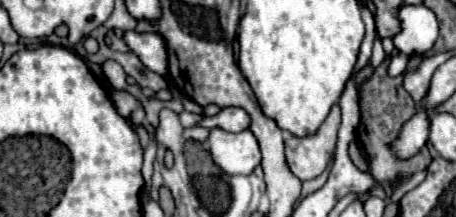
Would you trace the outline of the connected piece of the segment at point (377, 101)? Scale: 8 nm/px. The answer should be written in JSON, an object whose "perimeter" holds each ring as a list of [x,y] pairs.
{"perimeter":[[[386,60],[382,62],[380,68],[374,70],[374,74],[370,78],[366,78],[360,86],[358,86],[358,102],[360,102],[360,112],[362,112],[362,120],[360,120],[360,126],[358,126],[358,134],[356,134],[356,140],[360,142],[360,146],[364,148],[364,152],[368,154],[368,162],[370,162],[370,172],[374,174],[374,178],[378,182],[394,182],[396,184],[396,178],[400,176],[410,176],[414,172],[420,172],[424,168],[428,168],[428,164],[432,162],[430,158],[430,152],[428,148],[424,146],[418,154],[414,154],[412,158],[404,160],[404,158],[398,158],[392,150],[392,144],[394,140],[400,136],[400,128],[404,126],[406,122],[406,112],[404,108],[400,106],[400,98],[398,98],[398,88],[402,86],[402,76],[396,76],[396,78],[390,78],[386,74]]]}

